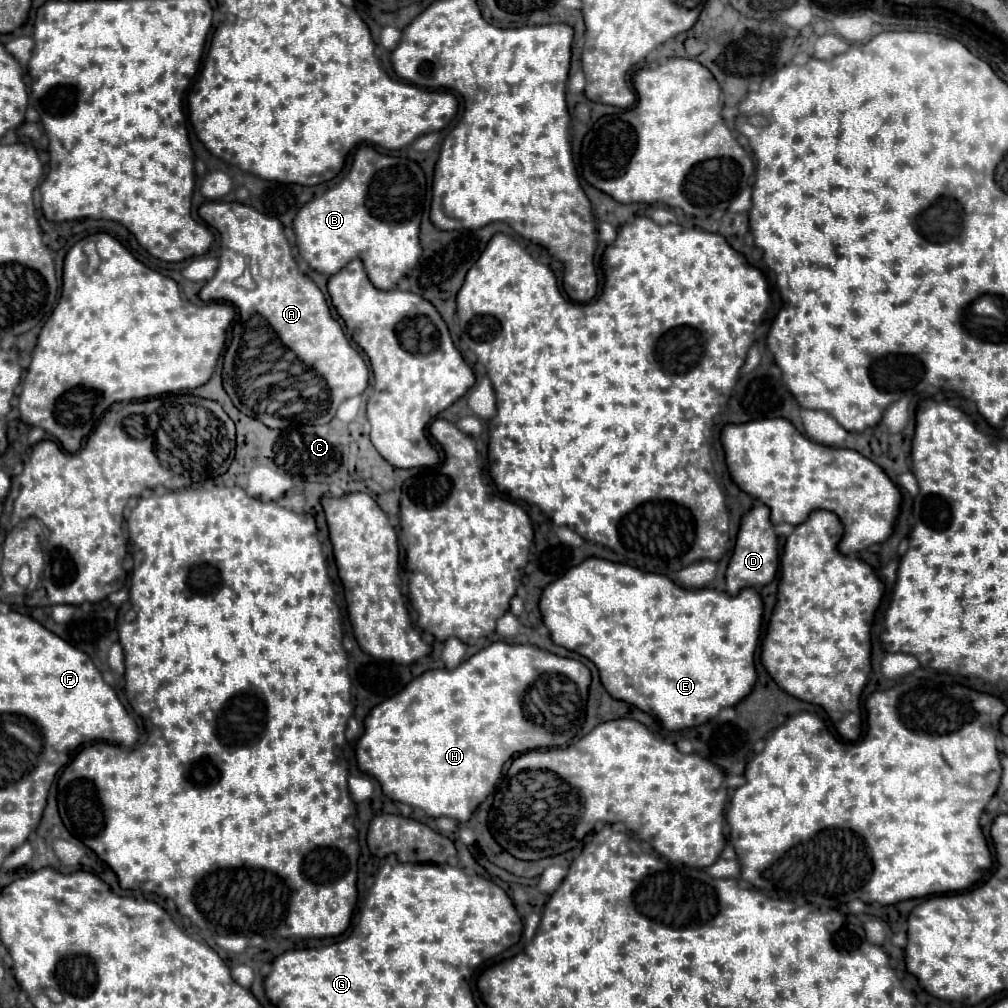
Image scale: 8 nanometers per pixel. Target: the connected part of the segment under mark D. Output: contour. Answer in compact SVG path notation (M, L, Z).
M755 506L749 512L743 514L733 556L729 560L727 572L725 572L725 592L737 594L741 588L749 586L765 586L775 578L779 566L779 554L777 554L777 536L773 532L773 524L769 520L769 508L767 506Z

